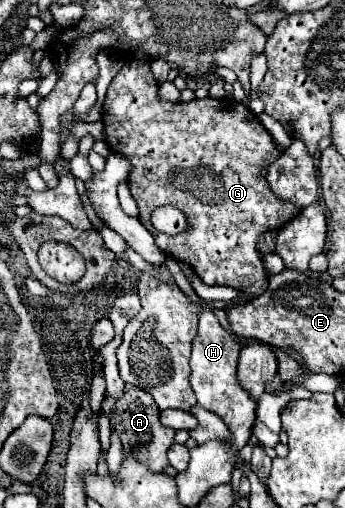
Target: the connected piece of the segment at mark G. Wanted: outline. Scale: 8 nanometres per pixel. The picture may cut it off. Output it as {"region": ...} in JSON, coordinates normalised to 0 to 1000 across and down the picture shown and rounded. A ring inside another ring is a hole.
{"region":[[[394,116],[365,122],[319,161],[301,201],[296,240],[307,248],[307,283],[325,299],[359,303],[383,319],[371,370],[406,409],[406,437],[446,461],[464,492],[475,492],[504,512],[545,516],[591,559],[672,563],[713,579],[707,591],[719,594],[777,567],[777,539],[748,492],[754,465],[783,453],[817,453],[823,441],[870,421],[870,413],[858,413],[835,394],[806,394],[806,386],[788,382],[783,362],[771,362],[771,339],[788,315],[823,295],[812,295],[748,228],[730,224],[725,213],[701,201],[684,201],[672,193],[591,193],[510,205],[464,201],[461,171],[432,126]],[[481,402],[499,402],[539,421],[557,445],[551,457],[487,465],[441,445],[435,421],[458,406]]]}

